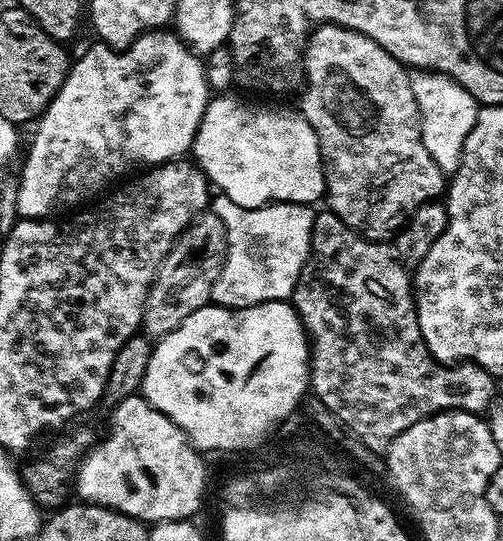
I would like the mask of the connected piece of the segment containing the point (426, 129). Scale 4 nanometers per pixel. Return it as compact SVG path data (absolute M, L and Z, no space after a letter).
M416 70L411 75L411 88L419 106L419 128L425 149L429 149L429 157L437 161L444 176L450 177L461 161L463 142L465 137L469 137L469 129L473 129L480 104L475 102L475 98L461 84L436 71Z

